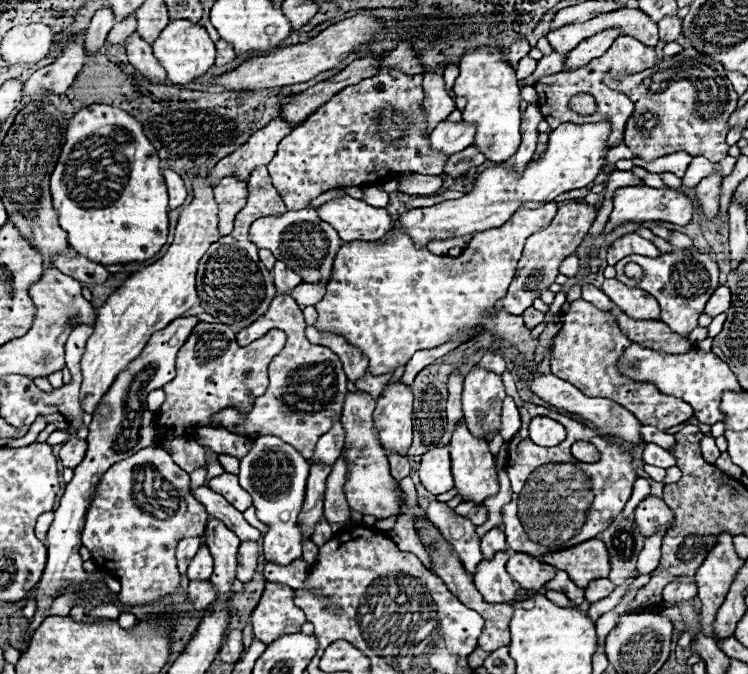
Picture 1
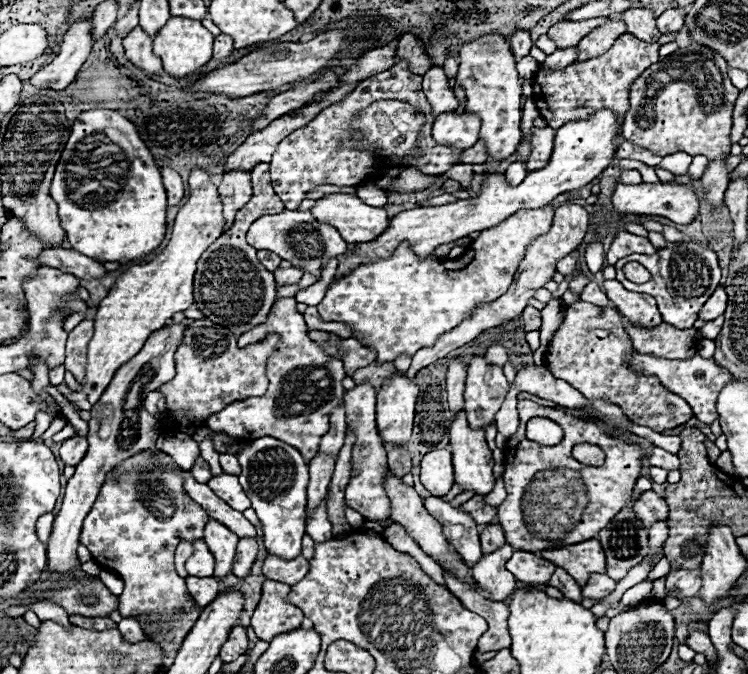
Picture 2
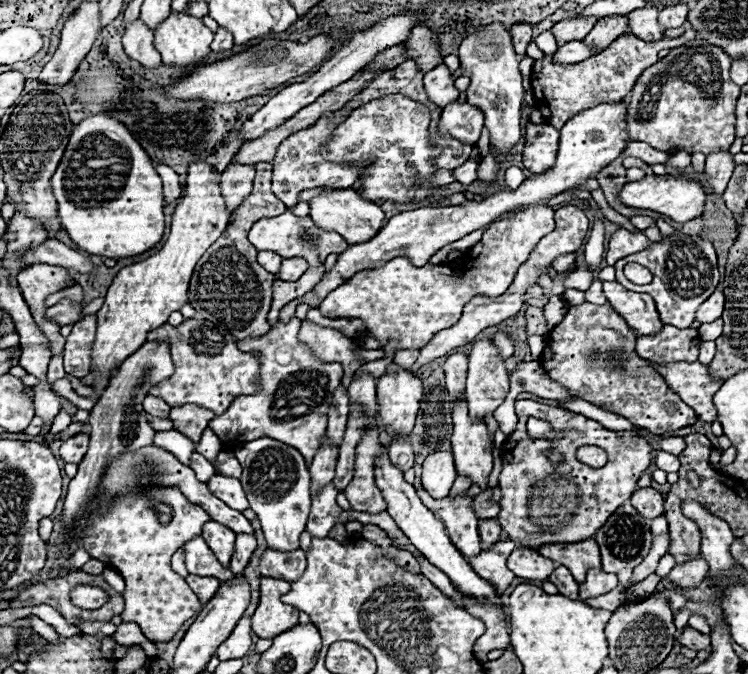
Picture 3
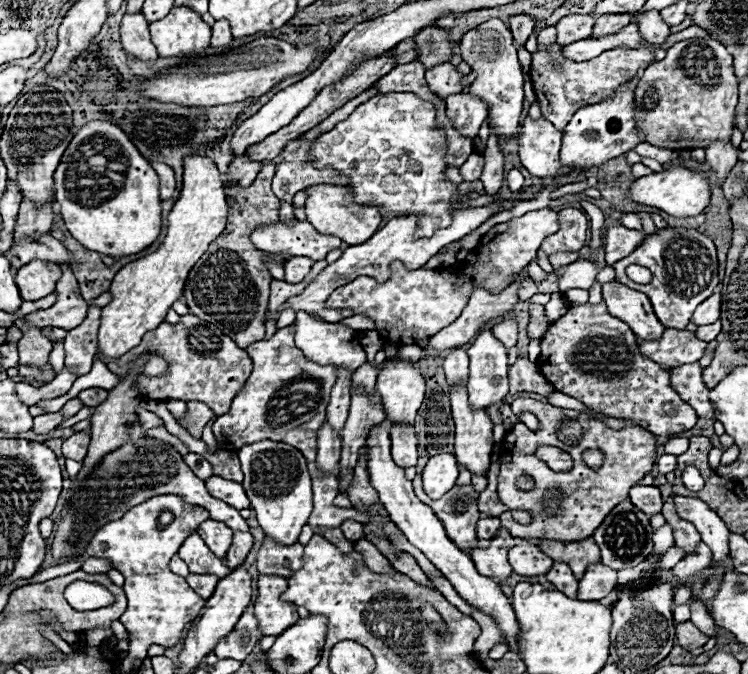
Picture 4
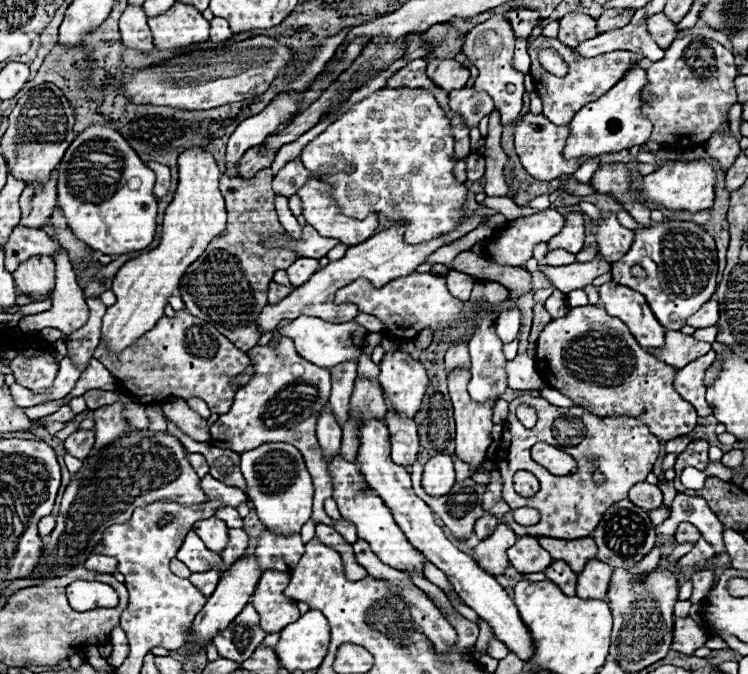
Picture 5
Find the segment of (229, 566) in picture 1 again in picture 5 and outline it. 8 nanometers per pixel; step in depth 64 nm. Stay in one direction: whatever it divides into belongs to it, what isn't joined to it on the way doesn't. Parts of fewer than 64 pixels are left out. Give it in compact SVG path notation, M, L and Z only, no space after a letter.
M216 516L196 522L194 532L204 540L204 544L212 552L224 550L226 542L228 542L228 526L226 526L226 522L220 522Z

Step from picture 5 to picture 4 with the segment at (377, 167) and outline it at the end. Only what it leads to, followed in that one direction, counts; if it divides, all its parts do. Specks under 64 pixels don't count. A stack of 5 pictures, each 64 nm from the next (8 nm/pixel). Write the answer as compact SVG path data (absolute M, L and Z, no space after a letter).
M386 92L362 102L346 120L338 122L330 132L324 132L308 150L308 160L314 168L334 168L340 174L348 176L348 188L354 194L354 202L360 206L376 206L386 212L396 212L400 216L418 214L418 226L414 238L430 238L436 230L442 230L452 222L452 212L438 212L442 204L450 210L460 200L458 188L444 174L448 140L446 130L440 130L436 124L436 108L432 102L422 100L412 92Z

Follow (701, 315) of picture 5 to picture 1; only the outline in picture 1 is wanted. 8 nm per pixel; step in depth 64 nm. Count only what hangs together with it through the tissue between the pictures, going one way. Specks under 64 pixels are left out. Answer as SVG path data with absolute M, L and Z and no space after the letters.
M718 286L716 292L712 294L712 298L708 300L708 304L704 308L704 314L708 314L708 316L714 318L714 316L726 312L728 310L728 302L730 302L730 290L728 290L728 286Z

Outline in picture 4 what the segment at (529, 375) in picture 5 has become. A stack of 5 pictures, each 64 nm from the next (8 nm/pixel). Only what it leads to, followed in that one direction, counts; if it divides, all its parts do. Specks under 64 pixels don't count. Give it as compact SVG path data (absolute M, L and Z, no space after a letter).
M518 358L510 368L508 368L509 394L516 392L536 392L536 394L550 394L554 392L552 384L540 374L538 366L530 362L528 358Z

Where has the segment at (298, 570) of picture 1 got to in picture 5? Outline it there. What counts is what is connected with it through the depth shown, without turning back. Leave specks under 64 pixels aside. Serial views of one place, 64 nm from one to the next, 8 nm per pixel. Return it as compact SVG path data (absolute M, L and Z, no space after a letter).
M264 528L258 536L256 558L262 570L292 572L292 566L296 566L302 554L304 554L304 542L300 540L300 534L284 536Z

